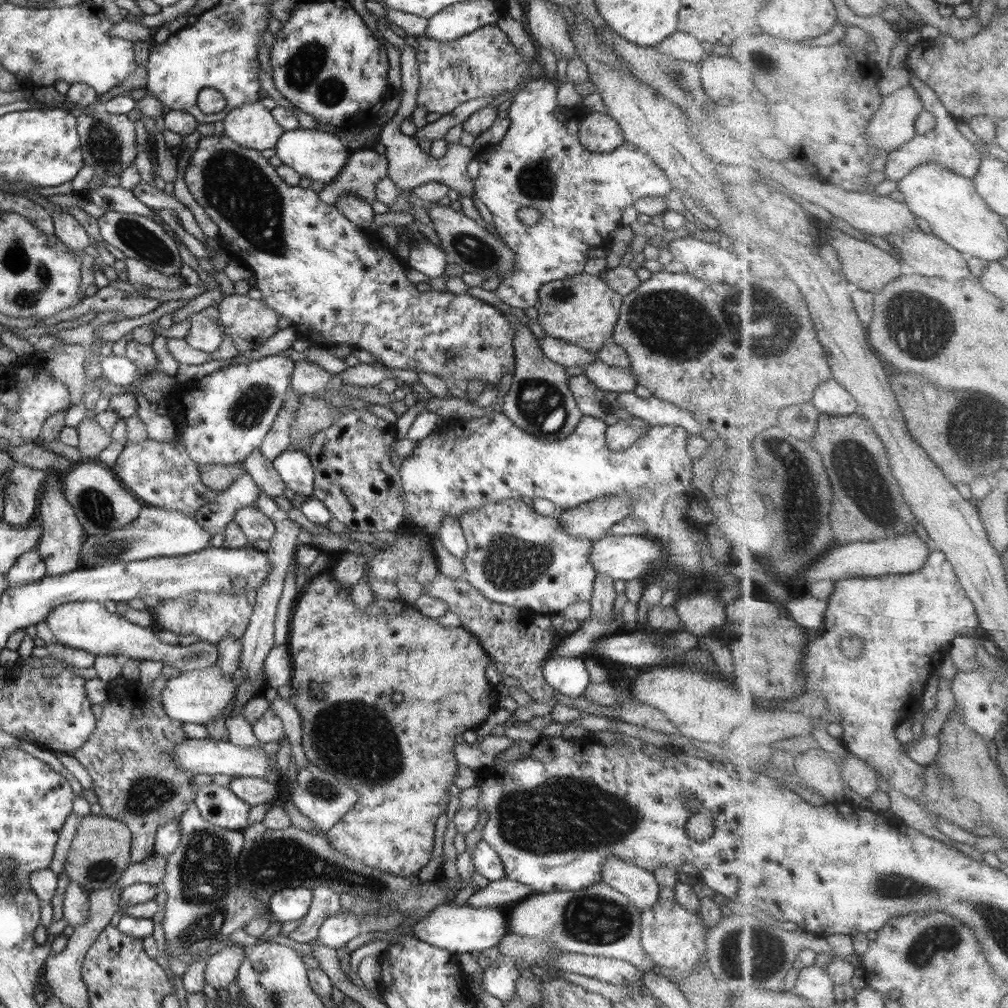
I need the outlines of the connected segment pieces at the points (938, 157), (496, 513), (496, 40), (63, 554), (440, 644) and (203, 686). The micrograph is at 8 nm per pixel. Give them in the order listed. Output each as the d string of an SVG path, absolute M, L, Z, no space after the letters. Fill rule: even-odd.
M912 72L912 85L914 85L921 97L925 101L925 108L933 112L939 120L938 126L926 135L918 135L912 142L888 153L887 165L885 168L885 176L888 180L901 181L908 176L908 173L917 166L928 161L936 161L948 168L954 169L957 173L964 176L977 179L978 173L981 171L984 159L979 145L974 144L972 140L968 140L962 130L958 130L958 121L955 114L942 102L940 95L927 82L920 80Z
M506 499L463 512L458 522L469 546L463 560L466 567L464 579L486 598L498 604L507 604L549 616L560 613L575 602L591 599L598 575L589 561L594 542L566 533L557 515L543 516L522 499Z
M496 25L483 26L452 42L434 40L424 34L415 59L419 68L417 107L422 104L429 112L442 115L450 114L467 100L511 92L531 76L544 76L541 61L534 60L532 65L527 65L524 56L520 56L514 44Z
M67 470L57 471L57 473L47 476L43 481L37 500L37 516L40 518L42 526L42 537L40 537L37 544L37 551L44 561L47 570L46 576L60 576L82 568L79 552L88 535L78 522L74 507L66 498L61 487L62 477L66 475L66 472Z
M329 571L321 572L312 577L309 584L297 597L291 614L291 623L287 647L292 661L292 679L290 686L295 690L293 702L303 720L303 746L306 758L322 770L334 772L342 783L349 784L359 792L357 803L343 816L338 824L328 831L328 838L332 846L352 860L359 860L370 869L378 870L393 876L409 878L419 874L430 862L434 848L434 828L440 814L444 814L450 793L448 787L453 784L459 767L455 759L454 747L456 736L464 734L466 730L477 730L487 720L492 712L499 707L500 695L485 676L486 667L492 664L475 635L471 635L462 627L442 627L436 619L424 616L409 604L399 599L384 599L375 597L372 605L364 610L356 608L352 601L351 589L340 588ZM400 692L404 699L400 704L392 702L392 694Z
M216 662L210 668L183 672L176 678L167 680L161 692L161 703L171 719L184 723L204 724L217 716L222 716L226 705L232 702L237 693L236 684L231 676L226 676Z

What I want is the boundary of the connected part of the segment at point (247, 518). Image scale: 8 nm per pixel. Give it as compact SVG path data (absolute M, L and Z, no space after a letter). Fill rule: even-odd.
M244 505L238 508L234 515L234 523L240 526L244 536L248 538L248 547L252 547L257 540L270 541L275 534L275 524L256 505Z

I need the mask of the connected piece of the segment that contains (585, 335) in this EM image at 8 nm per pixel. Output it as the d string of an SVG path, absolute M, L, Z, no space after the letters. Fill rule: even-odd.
M580 274L551 280L538 291L539 323L546 335L598 352L613 335L624 296L609 287L601 275Z

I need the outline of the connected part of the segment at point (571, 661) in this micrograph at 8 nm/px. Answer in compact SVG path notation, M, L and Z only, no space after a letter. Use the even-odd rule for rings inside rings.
M581 657L548 658L541 667L544 679L556 692L566 696L583 696L591 684L588 670Z

